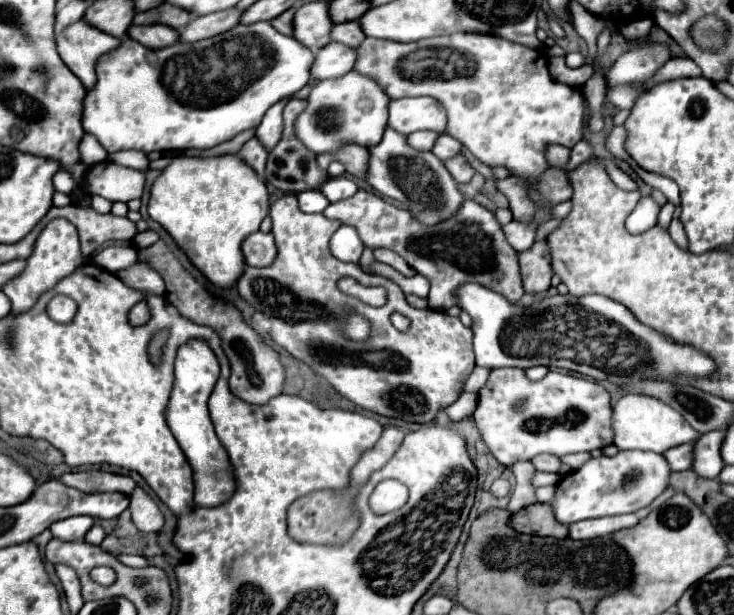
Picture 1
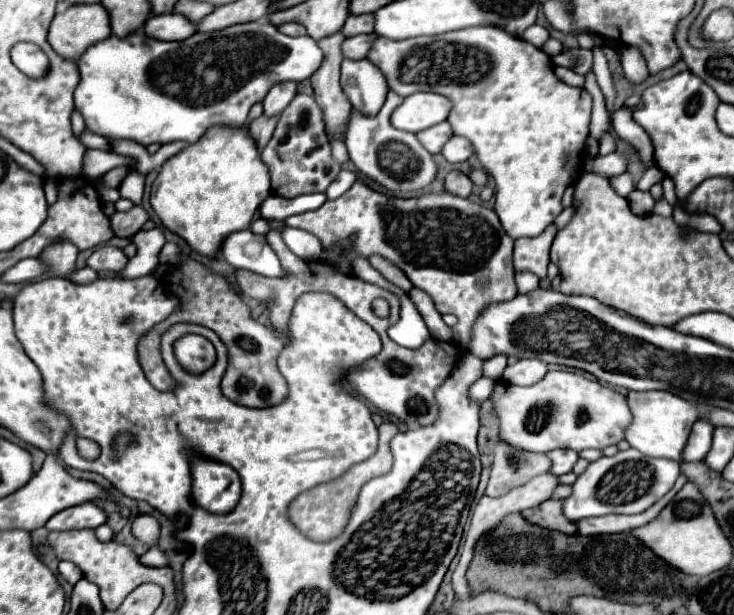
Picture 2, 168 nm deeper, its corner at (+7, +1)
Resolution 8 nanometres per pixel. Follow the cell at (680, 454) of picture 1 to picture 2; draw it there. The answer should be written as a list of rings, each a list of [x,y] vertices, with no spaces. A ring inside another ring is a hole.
[[[699,419],[693,425],[691,437],[689,437],[687,447],[683,451],[683,461],[701,461],[701,459],[705,459],[707,451],[711,449],[713,431],[715,431],[715,425],[711,425],[709,421],[701,421]]]

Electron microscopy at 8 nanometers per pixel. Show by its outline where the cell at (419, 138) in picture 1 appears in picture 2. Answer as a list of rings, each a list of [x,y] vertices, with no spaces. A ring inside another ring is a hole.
[[[447,121],[435,125],[435,127],[429,127],[421,133],[417,133],[417,139],[421,141],[421,145],[429,151],[429,153],[441,153],[443,145],[449,141],[449,137],[453,135],[453,129]]]

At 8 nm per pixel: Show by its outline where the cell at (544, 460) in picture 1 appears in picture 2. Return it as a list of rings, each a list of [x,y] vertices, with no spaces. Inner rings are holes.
[[[555,449],[555,451],[549,451],[547,455],[549,455],[549,459],[553,461],[553,465],[551,465],[551,473],[553,473],[553,475],[571,473],[573,465],[575,465],[577,459],[579,459],[579,453],[573,451],[573,449]]]

